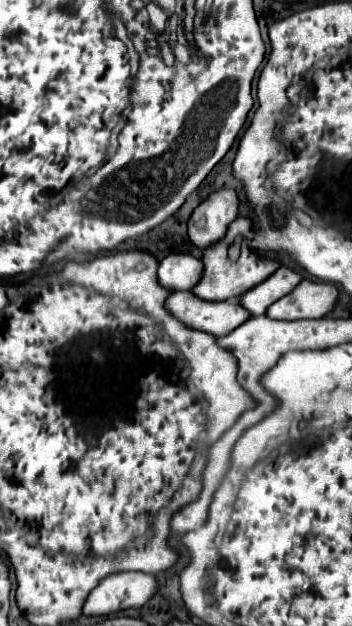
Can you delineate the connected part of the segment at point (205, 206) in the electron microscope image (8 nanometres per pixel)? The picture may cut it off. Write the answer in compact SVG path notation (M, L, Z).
M221 188L203 200L189 218L189 238L195 246L207 248L225 236L229 222L237 218L239 196L235 188Z

